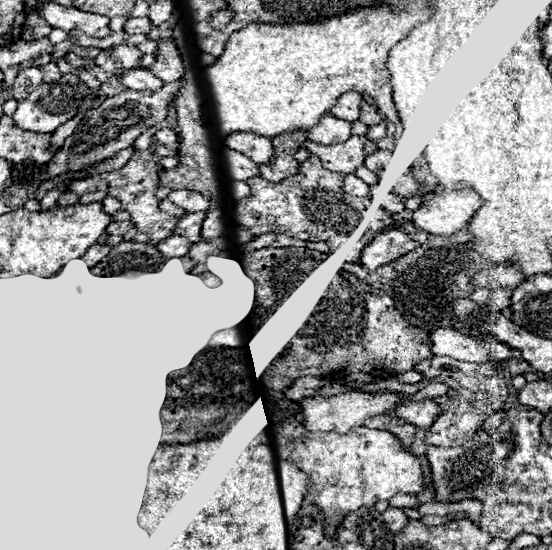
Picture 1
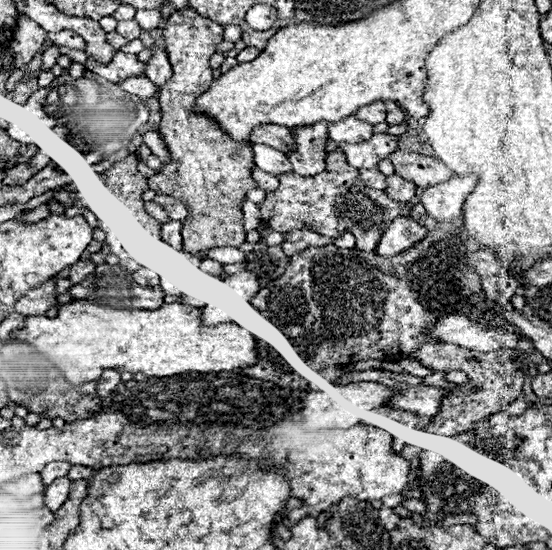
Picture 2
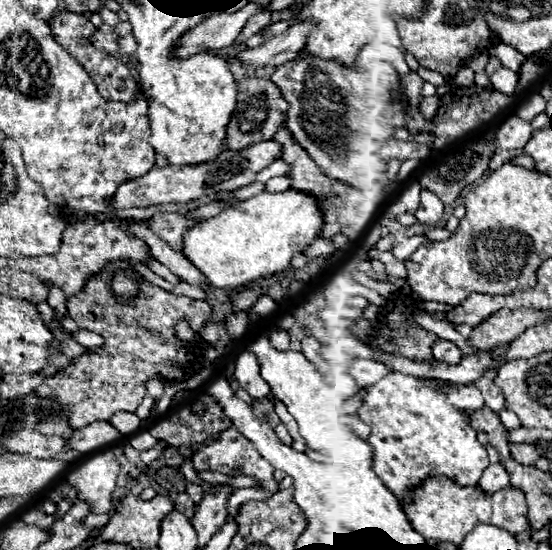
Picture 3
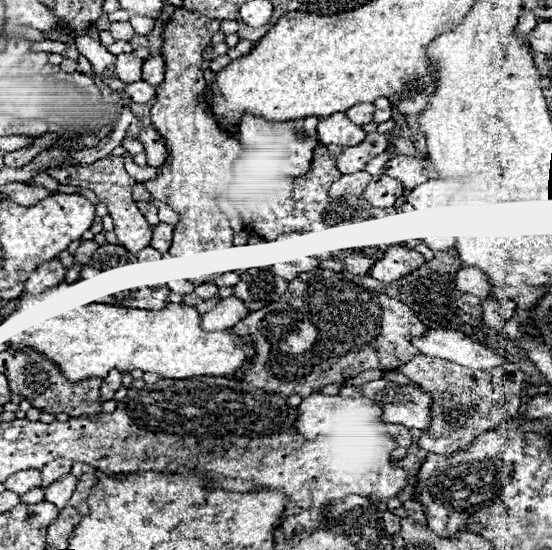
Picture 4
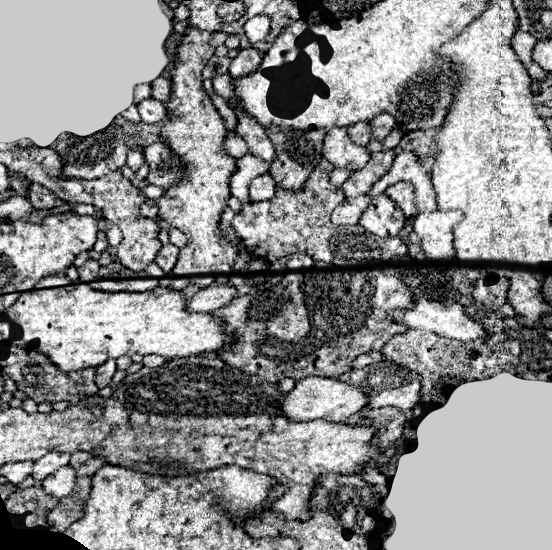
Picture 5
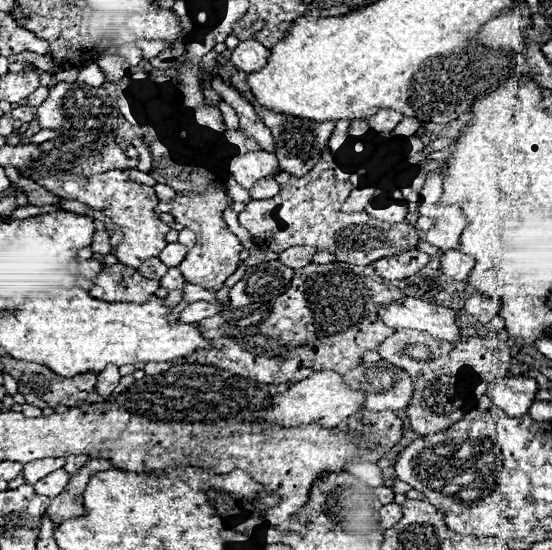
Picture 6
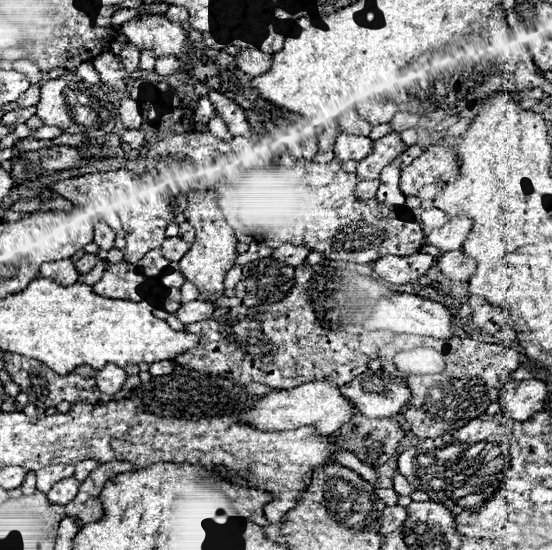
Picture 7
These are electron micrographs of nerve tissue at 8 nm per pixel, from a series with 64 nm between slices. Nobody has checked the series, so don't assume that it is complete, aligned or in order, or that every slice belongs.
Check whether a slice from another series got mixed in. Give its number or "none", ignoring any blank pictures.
3

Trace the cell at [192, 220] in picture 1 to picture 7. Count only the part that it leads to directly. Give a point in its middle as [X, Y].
[175, 250]

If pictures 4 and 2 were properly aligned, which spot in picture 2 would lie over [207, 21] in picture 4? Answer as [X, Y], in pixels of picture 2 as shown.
[216, 23]

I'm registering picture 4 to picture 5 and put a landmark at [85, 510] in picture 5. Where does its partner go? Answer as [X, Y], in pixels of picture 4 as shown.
[86, 521]

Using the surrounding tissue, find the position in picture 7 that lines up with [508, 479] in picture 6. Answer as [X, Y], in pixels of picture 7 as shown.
[514, 481]

